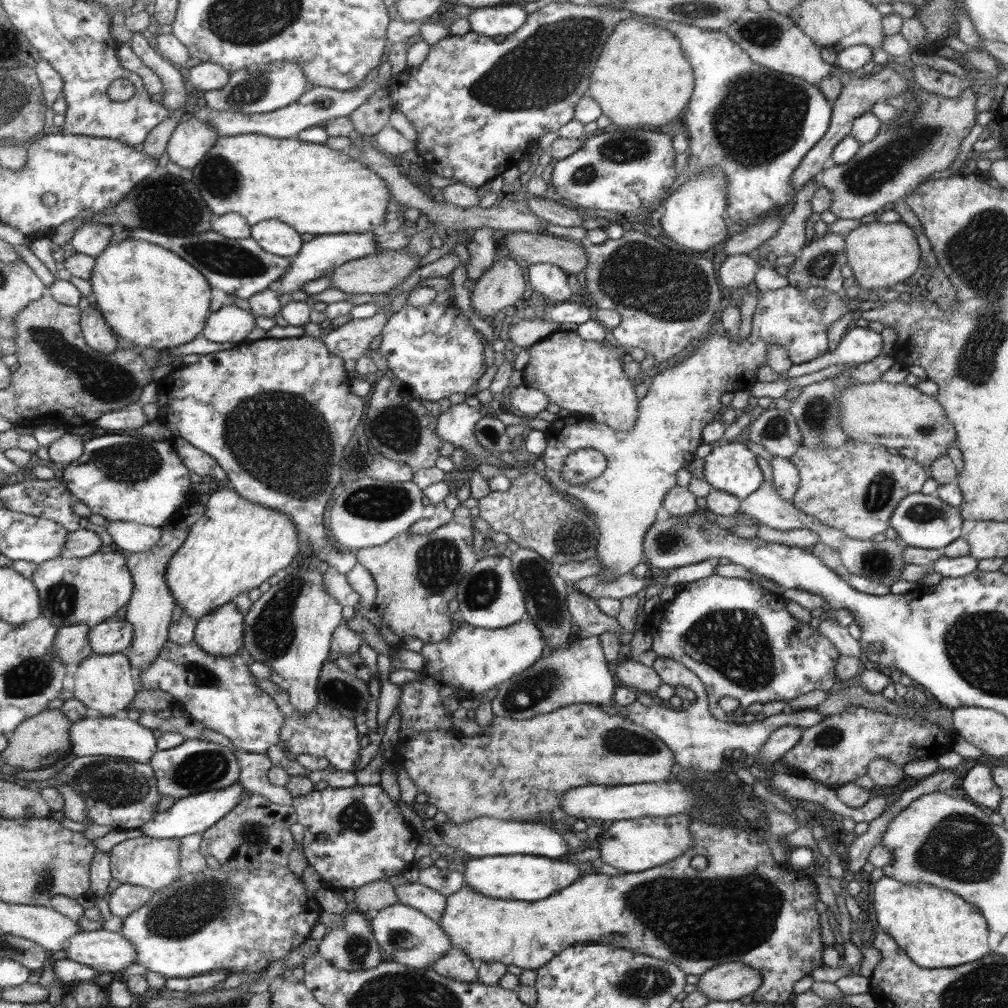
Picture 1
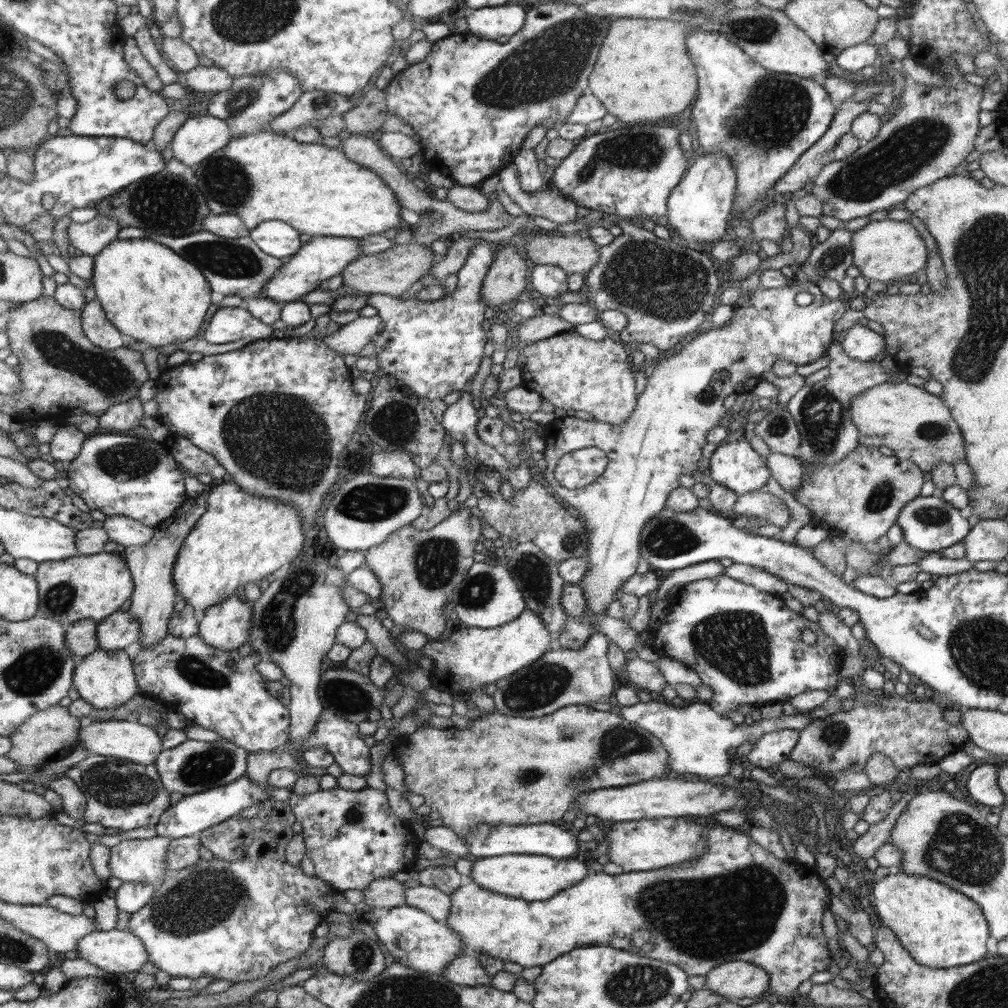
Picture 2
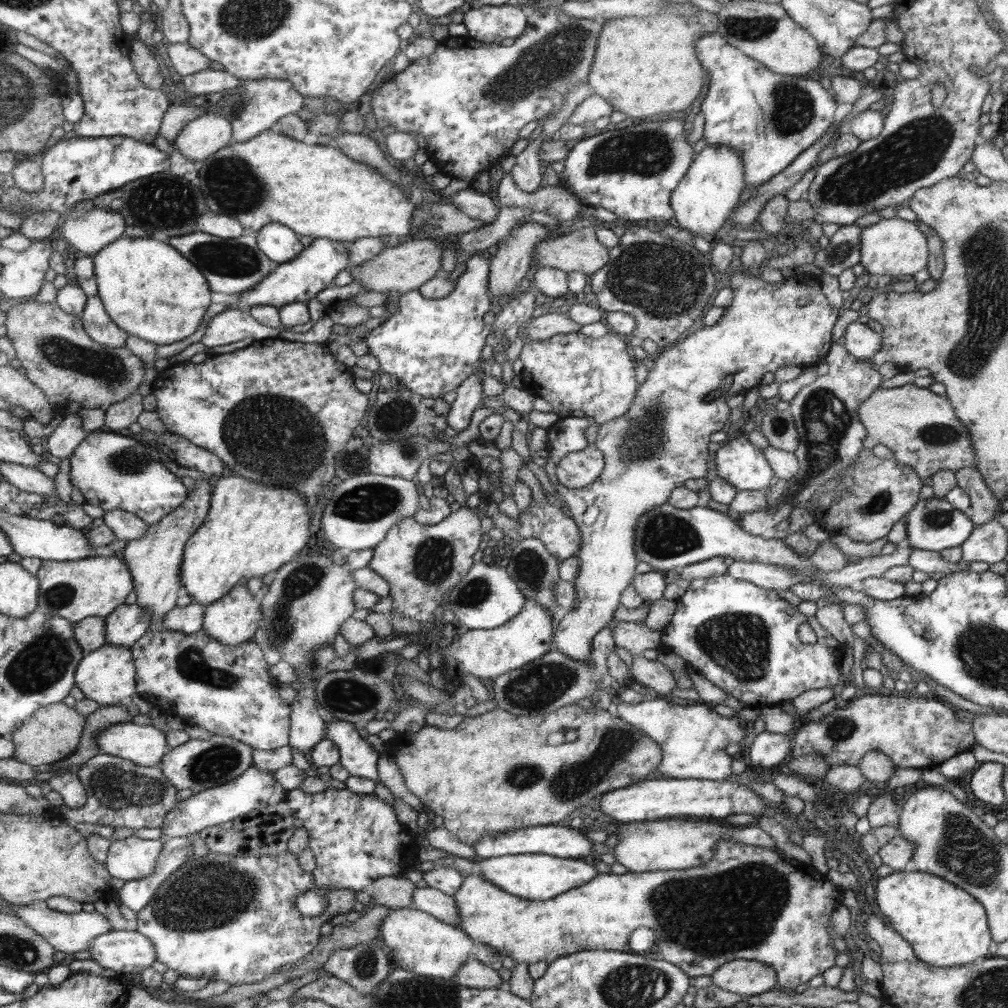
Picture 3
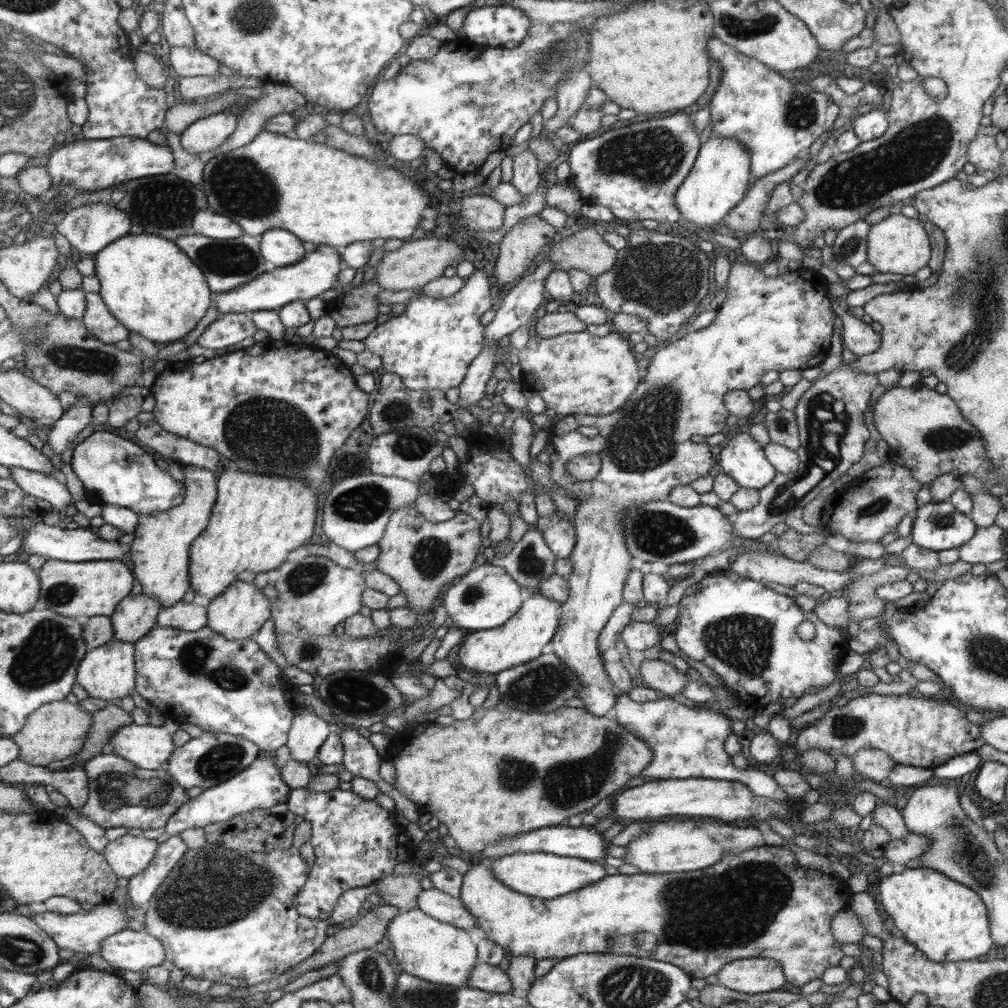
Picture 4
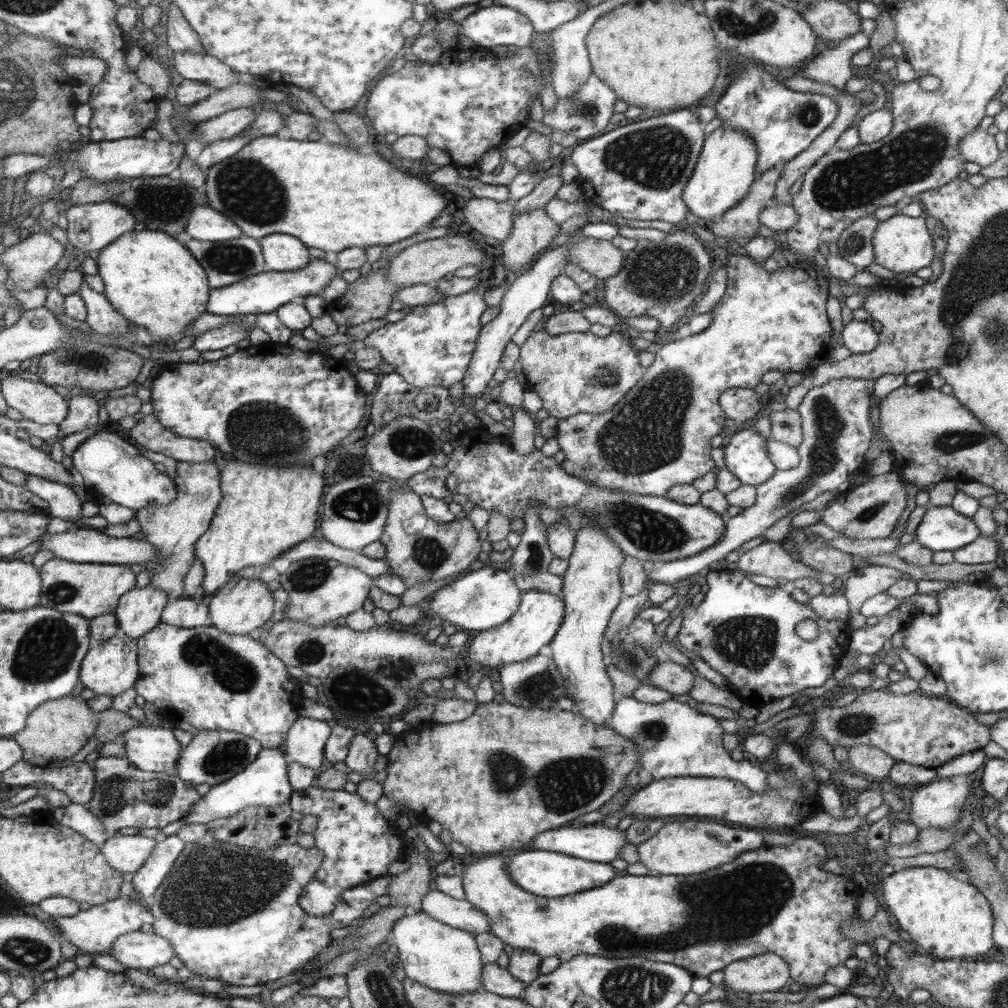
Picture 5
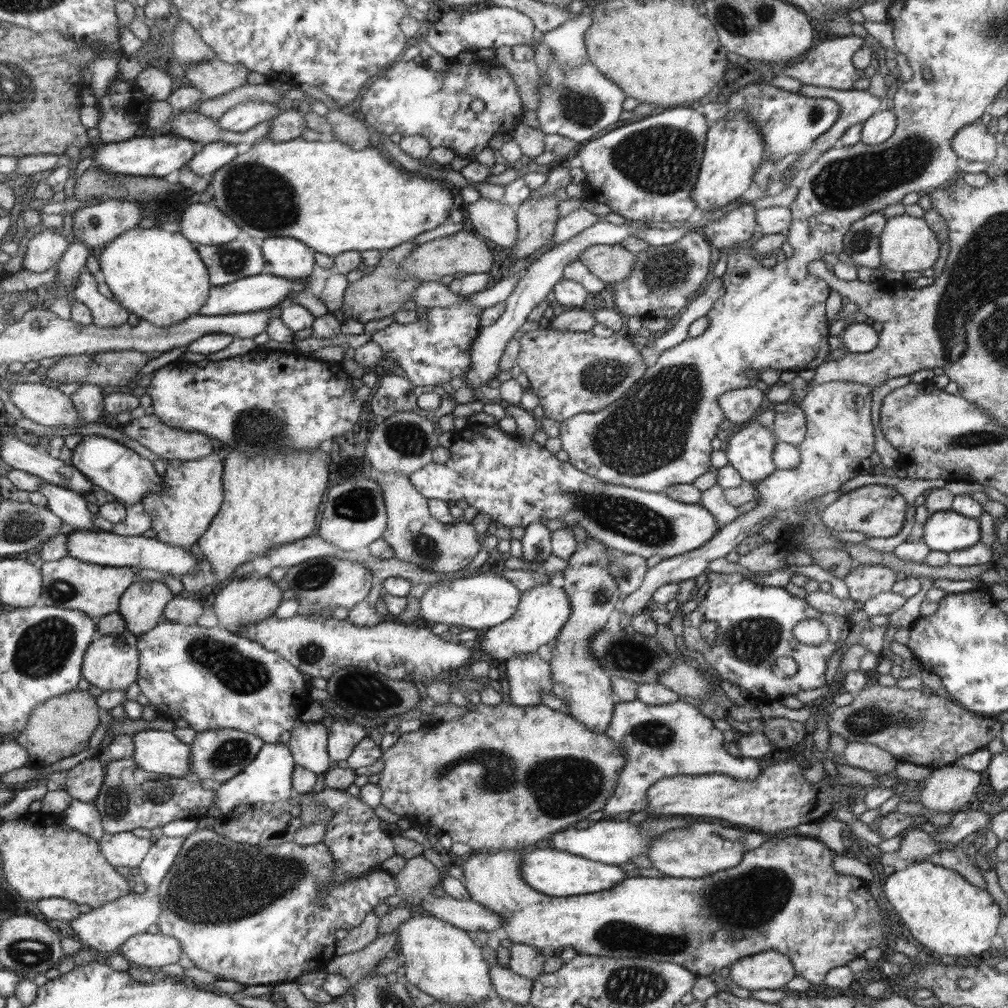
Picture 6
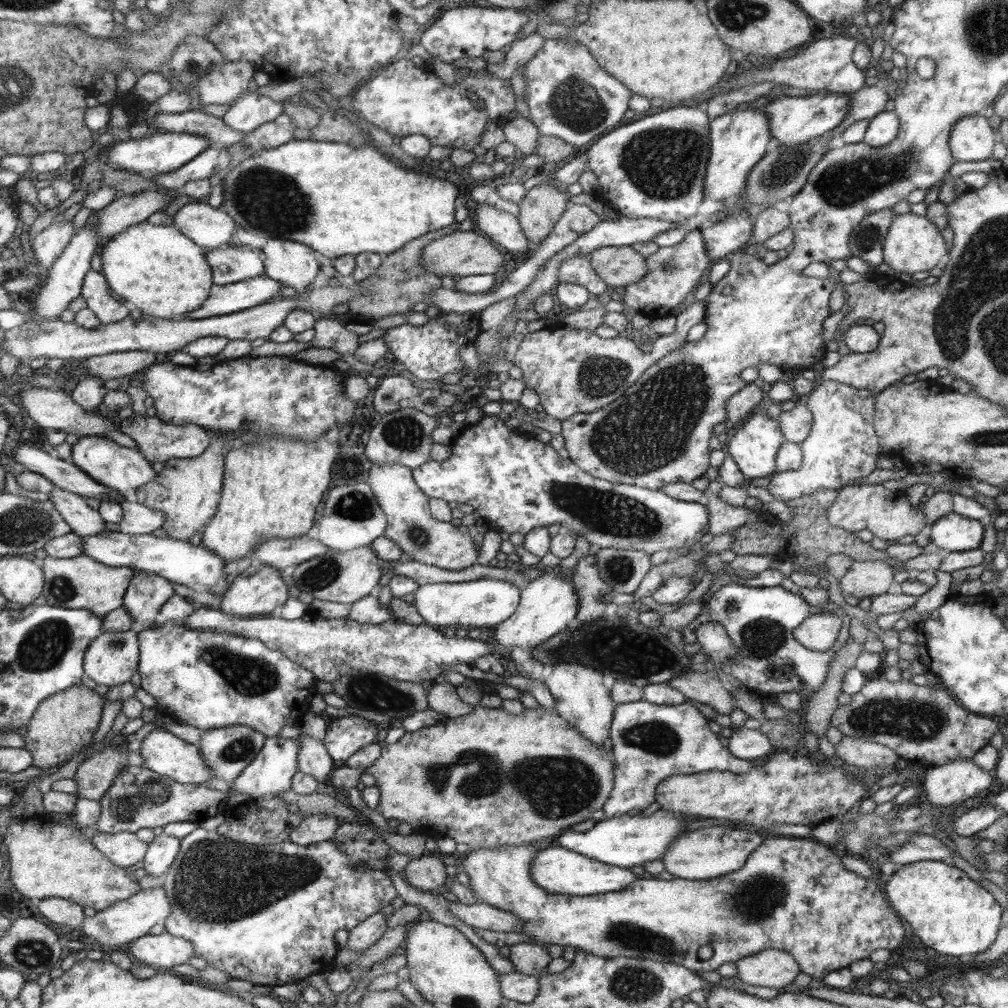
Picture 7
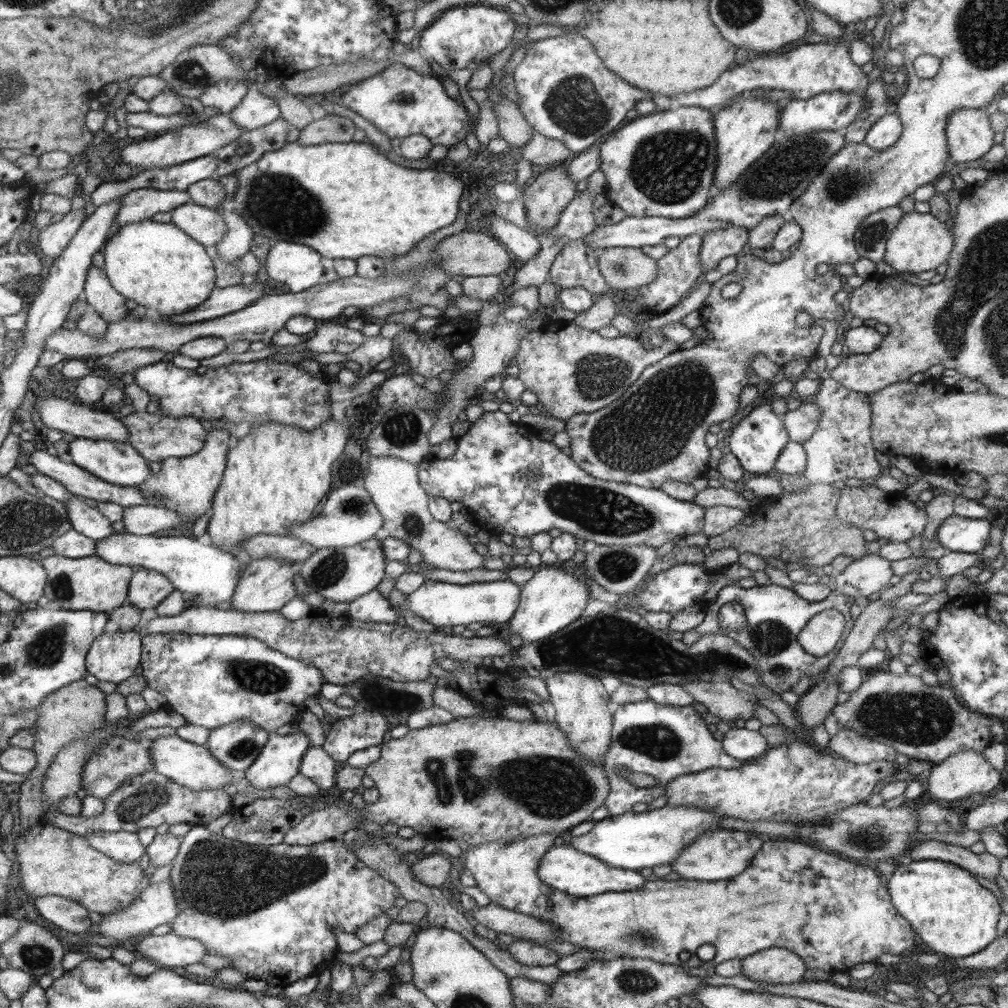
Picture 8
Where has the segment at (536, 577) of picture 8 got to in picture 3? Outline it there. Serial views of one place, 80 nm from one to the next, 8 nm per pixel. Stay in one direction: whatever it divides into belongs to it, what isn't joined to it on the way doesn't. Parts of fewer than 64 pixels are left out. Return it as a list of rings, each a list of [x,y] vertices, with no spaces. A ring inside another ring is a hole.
[[[528,599],[526,606],[519,612],[510,622],[503,624],[502,627],[484,630],[468,630],[463,634],[456,635],[453,639],[447,641],[446,644],[438,646],[435,650],[442,656],[443,667],[441,668],[442,676],[446,683],[457,684],[457,688],[461,684],[466,683],[466,674],[475,676],[476,678],[490,678],[496,679],[500,675],[506,674],[510,671],[520,669],[525,664],[536,661],[541,656],[547,654],[548,651],[552,650],[554,643],[554,626],[552,625],[553,617],[551,613],[544,608],[542,604],[534,600]]]

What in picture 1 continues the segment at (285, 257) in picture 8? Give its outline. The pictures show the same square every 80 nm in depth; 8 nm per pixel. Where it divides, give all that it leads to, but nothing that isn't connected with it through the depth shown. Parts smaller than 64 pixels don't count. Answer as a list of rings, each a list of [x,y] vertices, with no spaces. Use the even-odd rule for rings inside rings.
[[[263,220],[251,226],[251,237],[266,252],[278,256],[296,256],[304,243],[300,235],[301,232],[296,232],[294,228],[279,220]]]

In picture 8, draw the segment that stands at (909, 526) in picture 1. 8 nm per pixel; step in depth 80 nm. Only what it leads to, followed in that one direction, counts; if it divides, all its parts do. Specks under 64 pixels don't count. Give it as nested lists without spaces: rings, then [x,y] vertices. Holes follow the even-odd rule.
[[[952,515],[936,531],[935,538],[947,551],[976,553],[988,542],[993,518],[975,519]]]

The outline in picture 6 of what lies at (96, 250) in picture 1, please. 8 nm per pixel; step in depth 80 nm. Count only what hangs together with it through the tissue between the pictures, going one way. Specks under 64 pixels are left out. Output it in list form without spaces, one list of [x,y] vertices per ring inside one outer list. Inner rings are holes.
[[[108,199],[95,205],[84,205],[71,215],[74,240],[87,244],[92,250],[138,227],[143,218],[143,210],[135,200]]]

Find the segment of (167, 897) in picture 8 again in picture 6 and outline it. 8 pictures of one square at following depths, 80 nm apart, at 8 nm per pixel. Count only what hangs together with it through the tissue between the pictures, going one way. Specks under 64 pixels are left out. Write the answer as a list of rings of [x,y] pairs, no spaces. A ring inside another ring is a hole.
[[[146,890],[140,895],[133,891],[111,903],[92,908],[88,913],[80,913],[80,918],[67,923],[76,933],[76,939],[85,945],[84,948],[89,948],[101,957],[116,953],[118,948],[122,947],[132,936],[147,933],[148,928],[160,920],[160,913],[162,913],[162,906],[160,906],[160,899],[156,892]]]

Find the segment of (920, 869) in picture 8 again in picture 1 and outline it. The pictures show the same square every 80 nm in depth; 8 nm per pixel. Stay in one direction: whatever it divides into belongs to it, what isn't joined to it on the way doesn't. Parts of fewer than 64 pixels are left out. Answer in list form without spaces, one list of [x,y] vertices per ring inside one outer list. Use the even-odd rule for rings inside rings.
[[[884,876],[875,882],[873,904],[880,928],[922,968],[957,967],[992,953],[984,916],[973,904],[946,888],[904,884]]]

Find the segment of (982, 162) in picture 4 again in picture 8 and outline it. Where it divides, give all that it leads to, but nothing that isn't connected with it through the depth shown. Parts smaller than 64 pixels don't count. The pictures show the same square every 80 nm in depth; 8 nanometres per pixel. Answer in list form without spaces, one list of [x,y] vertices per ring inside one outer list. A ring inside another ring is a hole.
[[[960,109],[947,122],[947,147],[957,163],[982,158],[994,146],[989,114],[986,109]]]

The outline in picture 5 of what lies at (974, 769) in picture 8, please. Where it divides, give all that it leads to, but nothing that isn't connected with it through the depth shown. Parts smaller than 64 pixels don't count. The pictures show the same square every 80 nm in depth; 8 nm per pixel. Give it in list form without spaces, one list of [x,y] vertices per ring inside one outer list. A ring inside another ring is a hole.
[[[961,774],[952,778],[938,778],[936,782],[922,786],[919,790],[914,791],[912,796],[912,804],[910,804],[909,823],[915,825],[922,831],[923,829],[950,829],[956,825],[960,813],[963,812],[966,801],[972,800],[968,797],[972,792],[972,784],[975,780],[974,775]]]

